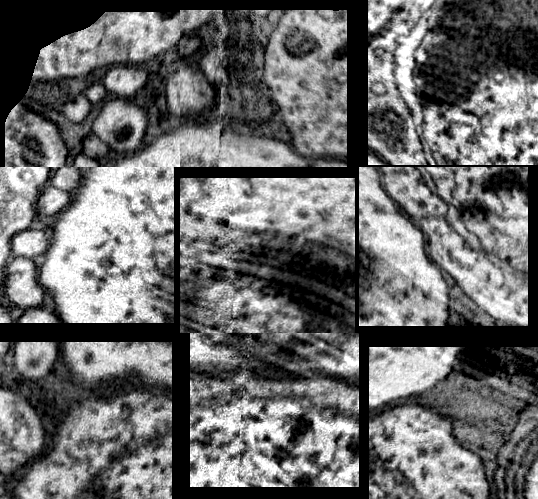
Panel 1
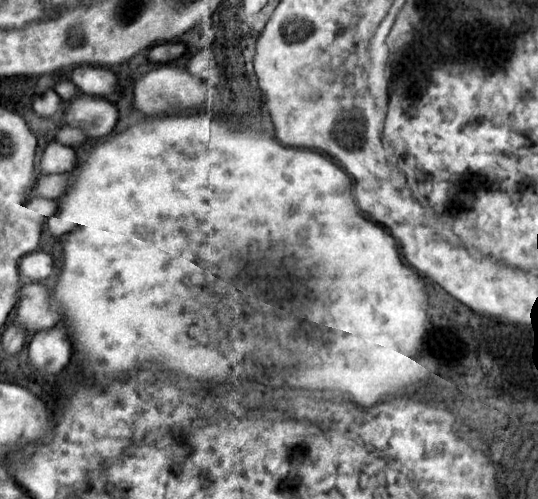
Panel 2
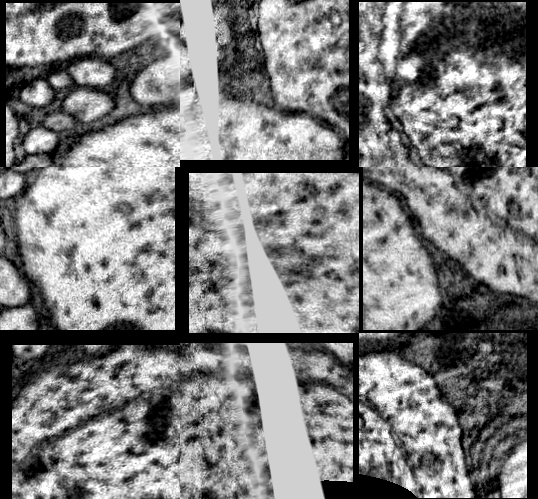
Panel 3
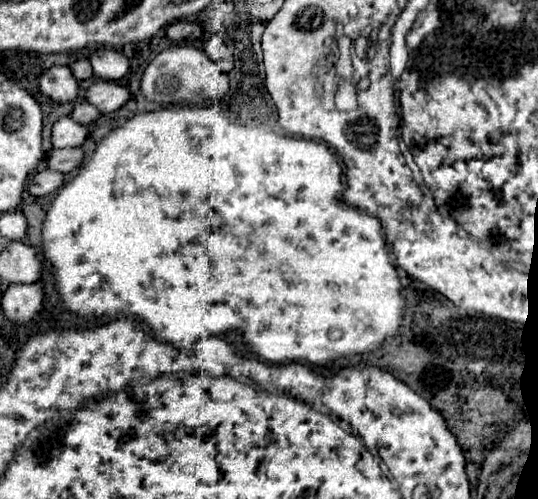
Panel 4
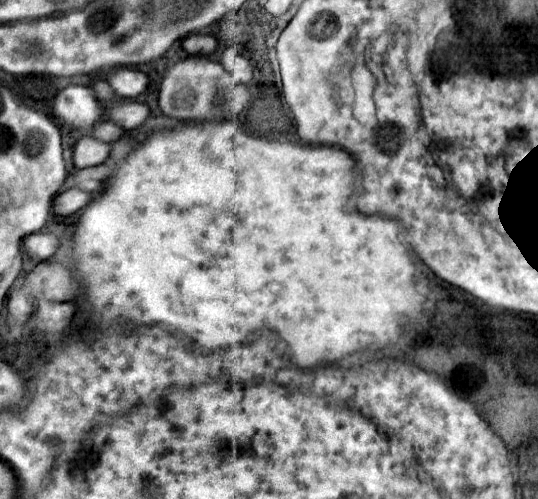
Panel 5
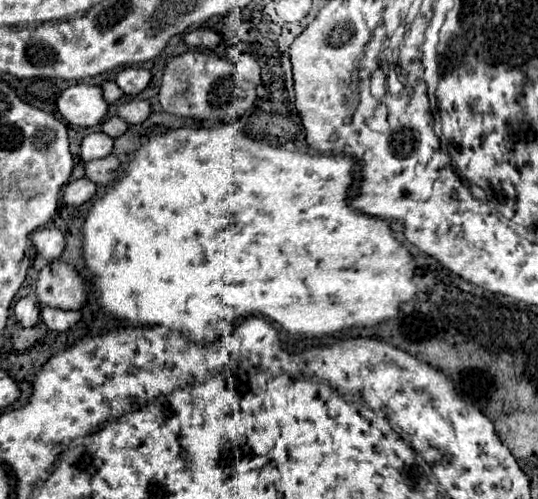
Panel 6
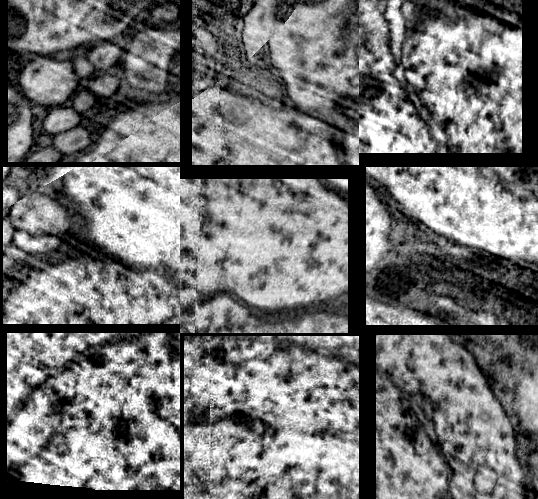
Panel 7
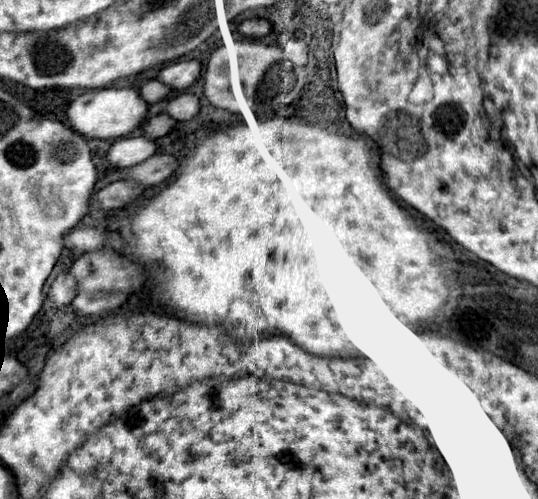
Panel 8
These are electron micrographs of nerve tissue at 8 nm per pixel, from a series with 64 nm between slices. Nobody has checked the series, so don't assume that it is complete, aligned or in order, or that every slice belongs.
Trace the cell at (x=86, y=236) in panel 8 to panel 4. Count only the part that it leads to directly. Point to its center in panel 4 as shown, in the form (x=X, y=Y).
(x=13, y=226)

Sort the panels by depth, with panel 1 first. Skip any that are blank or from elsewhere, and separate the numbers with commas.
1, 2, 3, 4, 5, 6, 7, 8

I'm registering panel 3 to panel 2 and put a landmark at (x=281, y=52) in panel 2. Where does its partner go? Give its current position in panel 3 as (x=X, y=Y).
(x=283, y=12)

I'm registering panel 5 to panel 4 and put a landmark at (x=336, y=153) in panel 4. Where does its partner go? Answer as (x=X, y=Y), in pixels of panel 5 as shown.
(x=357, y=158)

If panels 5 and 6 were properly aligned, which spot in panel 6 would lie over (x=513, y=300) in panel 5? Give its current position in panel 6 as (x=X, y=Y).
(x=524, y=293)

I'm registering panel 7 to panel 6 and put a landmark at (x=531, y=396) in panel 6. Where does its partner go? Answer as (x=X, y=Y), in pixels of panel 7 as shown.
(x=517, y=342)

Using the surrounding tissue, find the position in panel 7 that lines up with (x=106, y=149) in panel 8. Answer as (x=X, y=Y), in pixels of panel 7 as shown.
(x=44, y=116)

